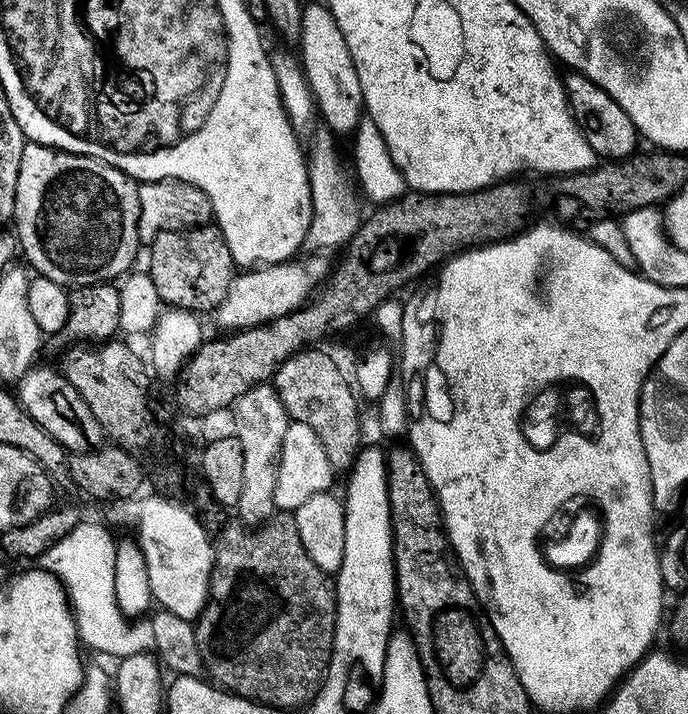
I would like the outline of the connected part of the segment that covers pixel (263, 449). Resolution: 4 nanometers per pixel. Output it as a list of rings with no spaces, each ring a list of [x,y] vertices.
[[[271,383],[256,384],[247,388],[230,409],[234,435],[242,446],[242,498],[238,498],[236,512],[239,519],[248,526],[265,523],[276,510],[274,502],[274,482],[282,450],[282,438],[290,423],[288,411],[280,395]]]

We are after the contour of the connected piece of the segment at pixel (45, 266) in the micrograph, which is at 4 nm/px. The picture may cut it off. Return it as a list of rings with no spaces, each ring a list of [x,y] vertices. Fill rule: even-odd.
[[[25,143],[22,166],[18,166],[12,222],[16,224],[14,234],[21,253],[23,250],[25,258],[39,275],[65,286],[102,284],[123,277],[133,267],[136,251],[142,247],[139,218],[137,181],[122,170],[93,156],[61,152],[46,144]]]

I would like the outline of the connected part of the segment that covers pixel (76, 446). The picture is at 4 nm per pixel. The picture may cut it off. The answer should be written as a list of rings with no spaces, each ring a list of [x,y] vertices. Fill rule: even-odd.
[[[42,364],[33,366],[17,380],[16,387],[16,398],[24,411],[69,453],[90,452],[105,443],[106,437],[98,418],[90,414],[90,406],[86,406],[82,394],[78,394],[78,390],[68,384],[61,371]]]

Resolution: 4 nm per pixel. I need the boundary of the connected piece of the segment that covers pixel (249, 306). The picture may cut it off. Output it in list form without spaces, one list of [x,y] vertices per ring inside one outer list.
[[[308,254],[303,258],[305,260],[293,258],[282,264],[260,266],[255,270],[244,270],[233,275],[230,290],[218,309],[221,326],[228,328],[224,330],[267,324],[270,320],[285,316],[287,312],[295,312],[297,308],[304,307],[321,281],[329,275],[330,263],[327,260],[329,257],[324,254]]]

